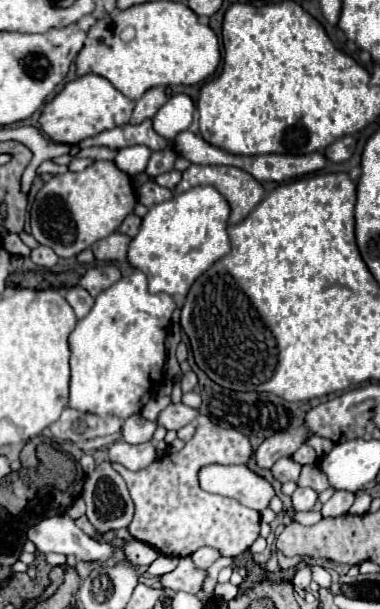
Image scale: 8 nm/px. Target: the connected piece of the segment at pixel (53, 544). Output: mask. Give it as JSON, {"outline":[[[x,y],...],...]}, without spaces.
{"outline":[[[50,516],[26,528],[26,538],[38,548],[38,552],[60,552],[74,554],[78,560],[106,560],[112,556],[112,546],[102,544],[84,534],[70,516]]]}

